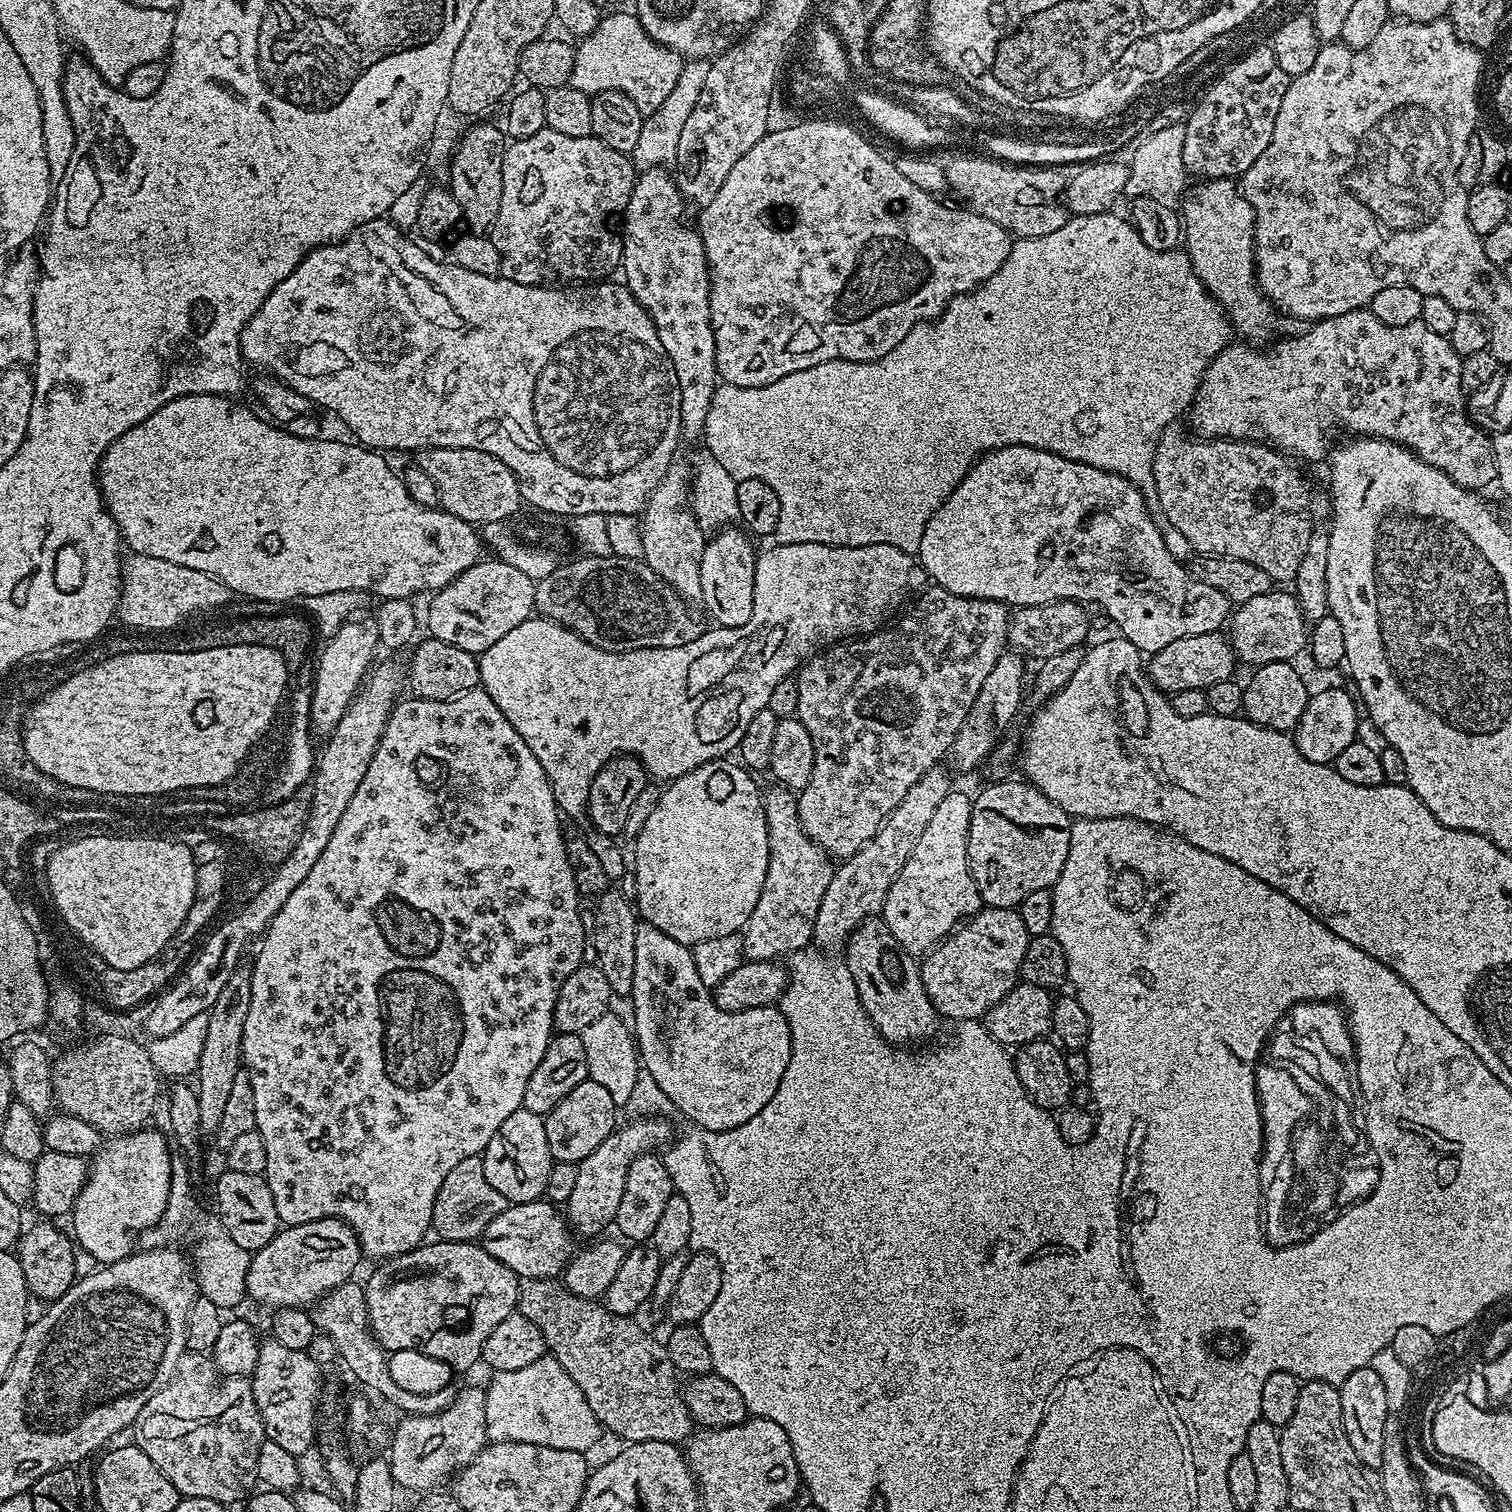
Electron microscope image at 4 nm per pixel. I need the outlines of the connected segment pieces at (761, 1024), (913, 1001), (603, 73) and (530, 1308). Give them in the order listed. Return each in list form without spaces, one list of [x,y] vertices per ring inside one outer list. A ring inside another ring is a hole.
[[[669,936],[663,937],[659,942],[661,943],[660,948],[648,948],[645,952],[643,949],[642,982],[633,986],[630,997],[632,1016],[636,1019],[634,1039],[638,1049],[639,1063],[642,1065],[643,1071],[648,1072],[650,1078],[654,1078],[654,1082],[658,1082],[662,1094],[666,1094],[666,1098],[670,1098],[673,1109],[677,1113],[681,1112],[686,1119],[692,1120],[688,1122],[691,1122],[695,1127],[714,1130],[715,1132],[725,1132],[734,1126],[742,1126],[742,1122],[750,1122],[750,1118],[754,1118],[754,1114],[758,1114],[758,1110],[762,1110],[762,1106],[766,1106],[766,1102],[770,1102],[770,1098],[774,1098],[774,1090],[778,1090],[778,1082],[782,1082],[782,1074],[786,1074],[786,1066],[790,1066],[790,1054],[792,1053],[790,1026],[783,1014],[780,1013],[779,1007],[770,1004],[754,1010],[742,1010],[741,1012],[722,1010],[716,1005],[715,995],[704,985],[702,978],[698,978],[698,970],[694,970],[691,947]]]
[[[882,918],[863,920],[852,931],[843,949],[842,960],[854,978],[866,1014],[887,1044],[916,1046],[919,1040],[928,1040],[935,1034],[942,1020],[922,986],[917,957],[904,949],[894,934],[890,934]]]
[[[631,11],[616,12],[613,16],[605,15],[600,25],[579,41],[570,83],[572,87],[589,94],[602,90],[619,90],[620,93],[625,93],[631,98],[640,112],[649,114],[655,113],[664,104],[666,97],[670,96],[680,78],[684,64],[685,59],[679,52],[672,52],[666,46],[654,42],[650,34],[646,34],[638,17]]]
[[[559,1279],[525,1280],[520,1286],[520,1297],[517,1309],[538,1330],[544,1339],[544,1347],[553,1358],[578,1382],[578,1390],[590,1402],[590,1410],[598,1418],[601,1429],[621,1436],[624,1442],[670,1442],[680,1446],[693,1435],[694,1421],[684,1401],[681,1381],[667,1347],[660,1344],[648,1332],[643,1332],[630,1316],[614,1314],[603,1303],[594,1300],[583,1300],[565,1288]]]

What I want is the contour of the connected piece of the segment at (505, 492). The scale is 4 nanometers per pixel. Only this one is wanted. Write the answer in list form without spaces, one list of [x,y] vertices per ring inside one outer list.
[[[426,448],[416,458],[415,467],[426,470],[434,486],[438,486],[439,507],[454,514],[454,518],[462,518],[473,526],[483,526],[490,522],[511,521],[512,515],[522,508],[520,484],[510,466],[482,450]]]

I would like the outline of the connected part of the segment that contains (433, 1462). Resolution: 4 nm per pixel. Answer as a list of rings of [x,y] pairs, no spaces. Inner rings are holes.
[[[460,1388],[455,1398],[438,1414],[405,1415],[392,1436],[392,1449],[386,1452],[392,1466],[394,1482],[417,1494],[439,1489],[444,1479],[455,1477],[489,1443],[486,1434],[486,1391]]]

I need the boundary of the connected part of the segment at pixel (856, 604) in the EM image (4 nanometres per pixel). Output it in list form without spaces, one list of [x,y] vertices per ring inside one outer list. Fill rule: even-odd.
[[[798,542],[797,544],[773,543],[772,548],[762,551],[756,558],[756,573],[754,574],[754,611],[750,614],[750,622],[746,622],[737,628],[721,628],[712,626],[712,629],[701,631],[694,642],[686,642],[686,646],[670,646],[669,648],[643,648],[642,650],[630,650],[629,652],[607,652],[590,642],[586,642],[578,634],[570,629],[563,628],[561,624],[553,620],[543,618],[531,618],[514,627],[508,634],[495,642],[492,648],[485,650],[478,656],[480,661],[479,687],[490,698],[494,698],[494,706],[506,714],[506,722],[522,734],[526,746],[534,750],[534,758],[542,762],[542,770],[546,770],[546,778],[550,782],[550,790],[554,794],[556,807],[565,817],[572,820],[585,819],[588,810],[588,795],[590,794],[590,782],[594,782],[594,774],[602,770],[606,762],[610,762],[621,754],[635,756],[642,761],[651,779],[657,782],[671,782],[682,774],[694,770],[711,760],[723,760],[729,754],[735,753],[742,742],[742,734],[746,734],[746,726],[754,719],[758,710],[767,708],[770,702],[770,694],[782,678],[793,675],[807,660],[812,659],[817,652],[834,644],[839,644],[849,638],[871,636],[880,631],[886,622],[891,621],[896,611],[904,604],[908,595],[919,593],[929,583],[928,574],[920,565],[919,559],[913,553],[906,550],[898,550],[898,546],[886,546],[885,544],[871,544],[870,546],[858,546],[857,548],[843,548],[833,544],[819,544],[818,542]],[[508,646],[508,652],[503,648]]]

